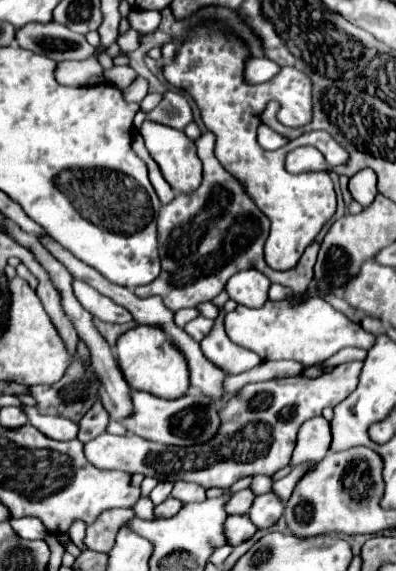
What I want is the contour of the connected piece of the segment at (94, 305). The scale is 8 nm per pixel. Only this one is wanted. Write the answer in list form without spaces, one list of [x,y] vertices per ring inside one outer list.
[[[73,280],[73,292],[75,292],[75,298],[81,302],[81,306],[87,312],[91,312],[93,316],[97,316],[99,320],[123,324],[133,318],[123,306],[119,306],[111,298],[99,294],[95,288],[85,284],[83,280]]]

